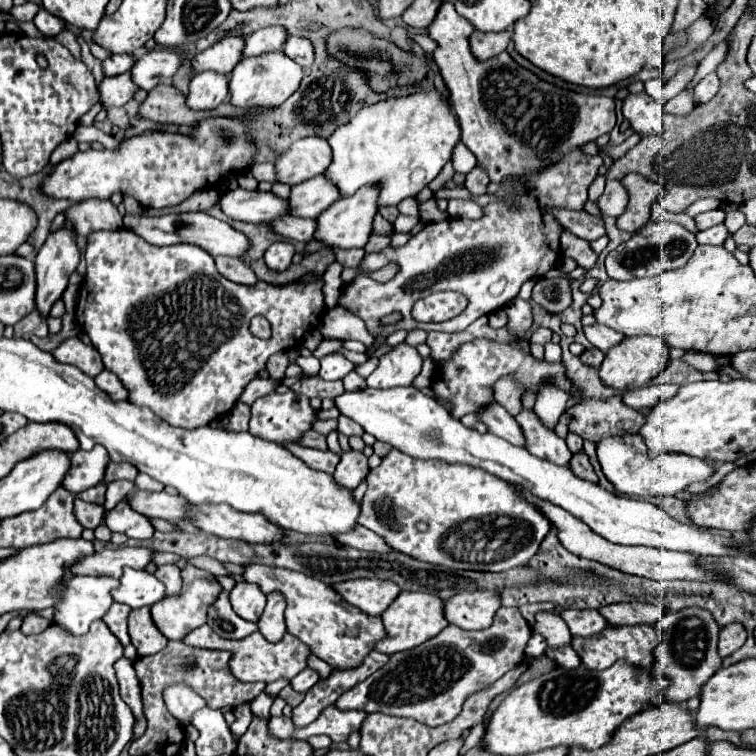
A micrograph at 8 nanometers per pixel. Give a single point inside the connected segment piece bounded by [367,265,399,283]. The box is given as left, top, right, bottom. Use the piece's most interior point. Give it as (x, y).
(383, 275)

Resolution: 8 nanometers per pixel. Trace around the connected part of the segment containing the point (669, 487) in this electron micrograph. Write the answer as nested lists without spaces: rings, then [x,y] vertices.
[[[637,434],[609,436],[597,442],[597,460],[603,468],[605,478],[627,496],[675,496],[685,490],[691,482],[707,480],[715,468],[709,460],[695,460],[693,456],[647,456],[647,446],[639,440]]]

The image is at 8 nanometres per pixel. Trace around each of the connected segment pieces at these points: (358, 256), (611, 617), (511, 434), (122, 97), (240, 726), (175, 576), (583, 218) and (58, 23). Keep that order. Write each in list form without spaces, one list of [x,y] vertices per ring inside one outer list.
[[[353,248],[353,250],[333,250],[335,256],[337,256],[337,262],[343,266],[343,268],[357,268],[359,262],[363,260],[365,256],[365,250],[363,248]]]
[[[619,602],[603,606],[599,610],[611,626],[633,626],[633,624],[655,624],[661,618],[661,610],[647,602]]]
[[[491,404],[491,408],[487,408],[487,412],[479,412],[479,416],[487,424],[491,434],[495,434],[515,446],[525,446],[523,430],[519,428],[515,418],[503,406]]]
[[[125,72],[123,76],[115,78],[103,78],[99,84],[99,104],[107,110],[111,106],[123,106],[125,102],[129,102],[135,94],[135,84],[131,84],[129,72]]]
[[[250,703],[241,704],[241,706],[237,706],[235,710],[233,710],[233,714],[235,714],[235,722],[229,726],[231,728],[231,734],[233,736],[243,736],[243,732],[246,732],[251,721],[252,714],[250,711]]]
[[[175,564],[161,565],[155,570],[153,576],[159,582],[165,584],[165,594],[167,596],[173,596],[173,594],[179,592],[179,588],[181,588],[181,576],[179,576],[179,572],[181,570]]]
[[[553,208],[553,216],[563,228],[573,228],[571,232],[587,242],[597,240],[605,234],[601,216],[591,216],[581,210],[567,210],[567,208]]]
[[[41,8],[37,14],[35,14],[33,24],[35,24],[35,28],[37,28],[37,30],[39,30],[43,36],[57,36],[61,30],[65,30],[63,20],[55,18],[53,14],[45,12],[43,8]]]

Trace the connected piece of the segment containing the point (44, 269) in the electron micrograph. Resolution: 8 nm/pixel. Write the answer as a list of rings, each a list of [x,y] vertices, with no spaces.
[[[67,226],[55,234],[49,234],[47,242],[35,256],[35,308],[47,318],[51,306],[61,298],[67,288],[67,280],[71,272],[75,272],[79,264],[79,248],[75,244],[75,232]]]

